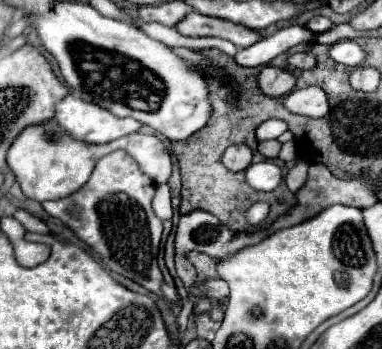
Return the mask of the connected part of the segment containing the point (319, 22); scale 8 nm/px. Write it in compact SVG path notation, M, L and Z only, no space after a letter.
M313 17L307 25L305 25L311 33L325 33L325 31L329 31L329 29L333 29L335 27L335 23L333 21L329 21L327 17Z

